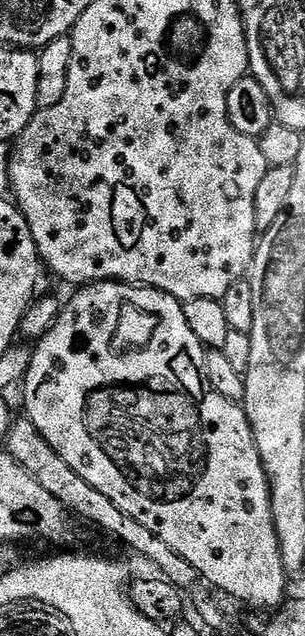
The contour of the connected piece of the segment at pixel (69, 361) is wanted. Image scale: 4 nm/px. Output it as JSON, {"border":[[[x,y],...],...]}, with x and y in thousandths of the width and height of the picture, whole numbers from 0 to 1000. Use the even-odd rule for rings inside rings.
{"border":[[[302,443],[256,451],[243,461],[197,486],[174,516],[161,516],[161,522],[148,522],[148,528],[111,539],[89,591],[69,602],[72,649],[115,668],[121,679],[161,692],[161,704],[174,704],[174,711],[187,711],[187,717],[200,717],[200,723],[213,723],[213,730],[226,730],[226,736],[239,736],[239,742],[279,755],[279,761],[305,761],[305,767],[357,780],[357,786],[370,786],[370,792],[384,792],[410,811],[436,811],[436,818],[515,836],[515,843],[528,843],[528,849],[541,849],[541,855],[554,855],[580,874],[607,874],[607,881],[646,893],[682,921],[708,929],[734,928],[751,939],[784,947],[839,953],[849,962],[889,962],[925,954],[944,939],[948,892],[921,874],[889,797],[889,763],[875,759],[856,711],[843,708],[843,692],[793,637],[725,623],[725,616],[682,607],[659,580],[659,572],[679,564],[679,550],[659,535],[633,528],[633,516],[620,516],[620,503],[607,503],[600,476],[498,450],[433,450],[423,443]]]}

